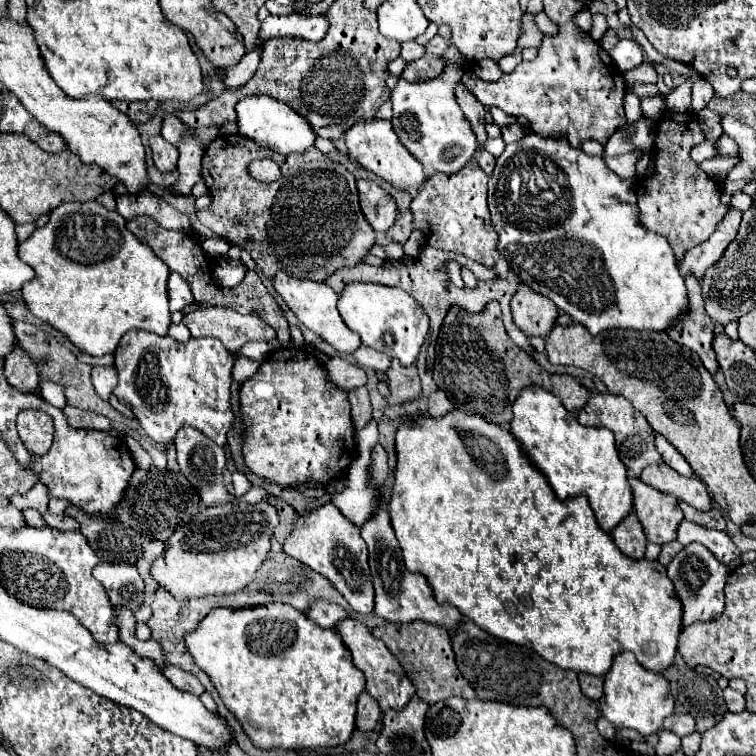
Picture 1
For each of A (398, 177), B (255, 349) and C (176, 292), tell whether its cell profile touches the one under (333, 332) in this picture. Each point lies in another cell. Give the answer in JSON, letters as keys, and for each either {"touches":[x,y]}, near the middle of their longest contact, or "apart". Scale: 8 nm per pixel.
{"A":"apart","B":"apart","C":"apart"}

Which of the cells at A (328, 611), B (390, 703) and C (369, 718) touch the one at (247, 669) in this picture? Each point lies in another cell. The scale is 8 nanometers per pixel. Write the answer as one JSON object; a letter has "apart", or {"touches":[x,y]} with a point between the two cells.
{"A":{"touches":[317,623]},"B":{"touches":[352,657]},"C":{"touches":[356,709]}}

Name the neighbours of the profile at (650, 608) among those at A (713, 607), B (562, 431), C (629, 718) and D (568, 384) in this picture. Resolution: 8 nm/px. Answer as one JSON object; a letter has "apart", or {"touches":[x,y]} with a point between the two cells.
{"A":{"touches":[677,595]},"B":{"touches":[551,486]},"C":{"touches":[635,659]},"D":{"touches":[481,418]}}

